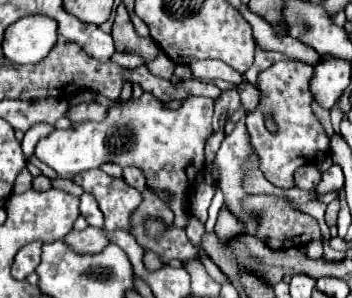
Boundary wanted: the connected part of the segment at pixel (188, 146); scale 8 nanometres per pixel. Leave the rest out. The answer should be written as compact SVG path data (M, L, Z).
M144 92L140 98L132 98L126 104L110 108L108 118L102 122L82 122L74 124L70 130L54 130L36 144L34 154L46 166L56 170L60 178L70 180L78 176L78 172L98 168L106 160L120 166L140 166L146 174L148 186L174 194L174 200L170 202L170 208L176 214L174 226L184 228L188 214L186 198L196 178L202 174L198 168L204 164L204 142L214 134L212 114L212 98L192 96L178 110L168 110L158 98Z

